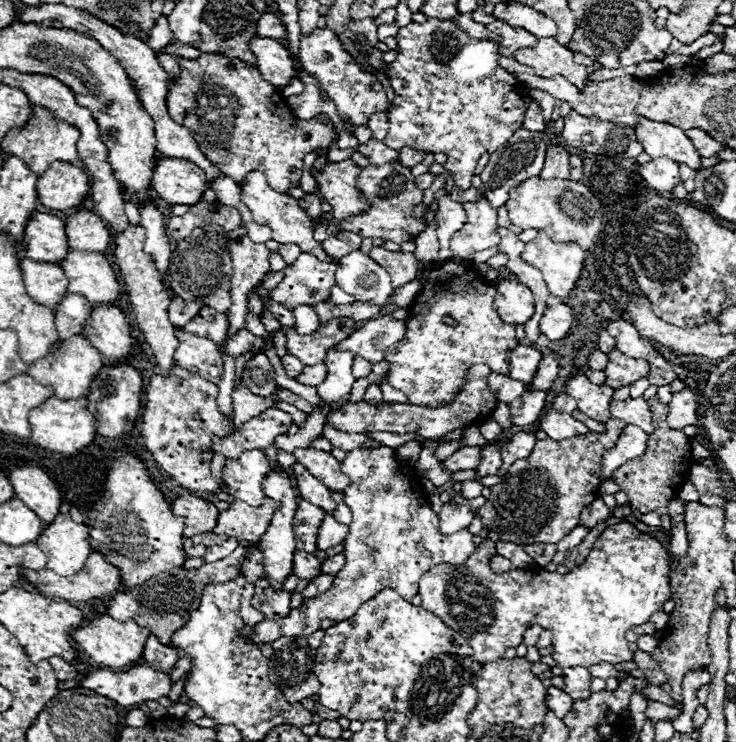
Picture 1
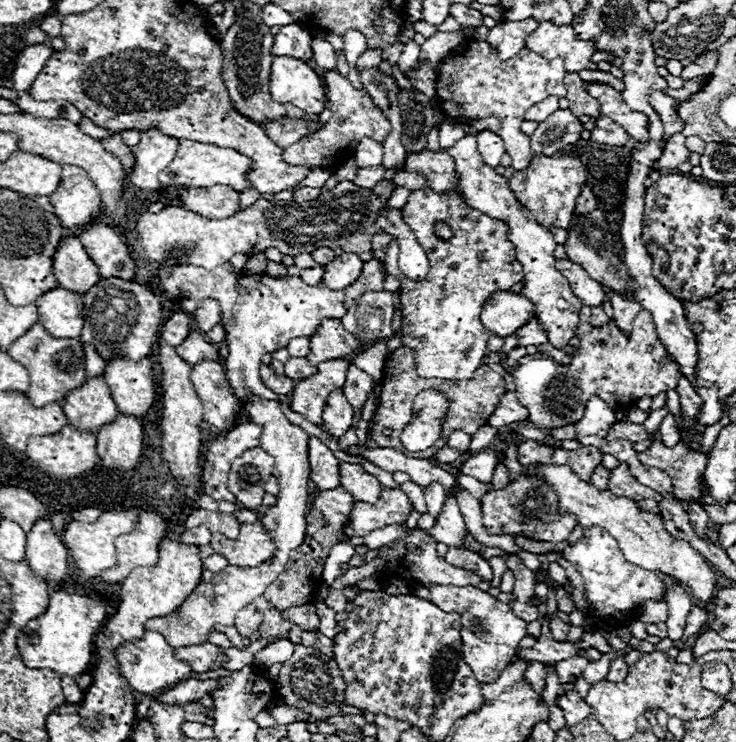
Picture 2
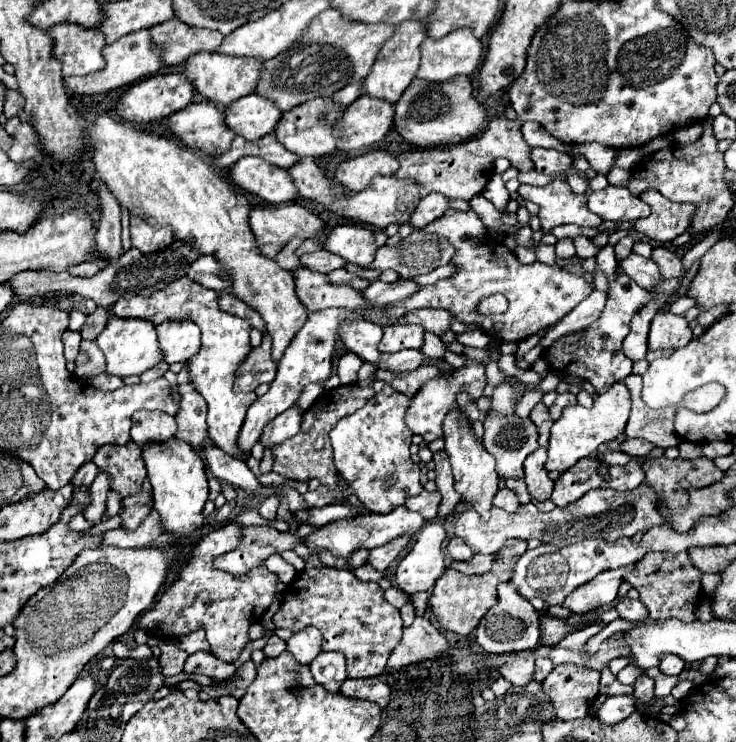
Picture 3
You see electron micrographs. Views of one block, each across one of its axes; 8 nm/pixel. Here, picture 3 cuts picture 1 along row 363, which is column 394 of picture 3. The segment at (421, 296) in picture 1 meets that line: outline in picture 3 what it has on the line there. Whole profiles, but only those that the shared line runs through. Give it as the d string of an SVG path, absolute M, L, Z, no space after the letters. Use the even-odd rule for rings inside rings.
M384 384L384 388L376 392L364 408L344 416L330 432L336 470L348 482L368 512L388 514L404 504L406 498L424 490L420 482L420 466L410 458L412 432L404 422L408 406L408 396L400 394L390 384ZM386 482L392 482L392 486L384 488Z

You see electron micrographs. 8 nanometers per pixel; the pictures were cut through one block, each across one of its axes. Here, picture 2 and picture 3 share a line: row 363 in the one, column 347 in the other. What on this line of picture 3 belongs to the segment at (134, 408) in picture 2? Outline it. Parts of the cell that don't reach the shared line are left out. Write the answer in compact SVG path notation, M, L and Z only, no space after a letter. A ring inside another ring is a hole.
M364 94L360 100L356 100L354 104L350 104L346 108L344 118L338 122L338 130L344 130L344 134L346 134L344 138L340 138L340 150L348 152L348 150L358 150L358 148L372 146L388 134L392 124L394 124L394 104Z

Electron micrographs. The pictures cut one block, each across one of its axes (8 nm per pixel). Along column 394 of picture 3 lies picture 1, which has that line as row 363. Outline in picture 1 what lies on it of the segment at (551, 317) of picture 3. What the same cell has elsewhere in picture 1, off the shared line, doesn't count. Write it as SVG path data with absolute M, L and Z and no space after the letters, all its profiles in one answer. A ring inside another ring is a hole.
M332 318L330 322L320 324L318 330L308 336L298 334L292 326L288 326L286 330L288 332L284 332L284 334L288 338L288 346L286 346L288 354L292 354L300 362L304 362L304 366L310 366L310 364L324 362L326 352L330 348L334 348L340 340L344 340L352 334L354 320L352 318Z

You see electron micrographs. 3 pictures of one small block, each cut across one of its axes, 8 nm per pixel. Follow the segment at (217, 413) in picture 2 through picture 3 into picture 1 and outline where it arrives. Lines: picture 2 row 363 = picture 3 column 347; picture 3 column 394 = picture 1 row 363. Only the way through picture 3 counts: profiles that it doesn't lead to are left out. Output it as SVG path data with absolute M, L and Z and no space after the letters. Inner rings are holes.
M176 328L178 348L174 354L174 362L208 382L218 384L222 380L222 354L218 346L208 340L186 332L184 328Z

